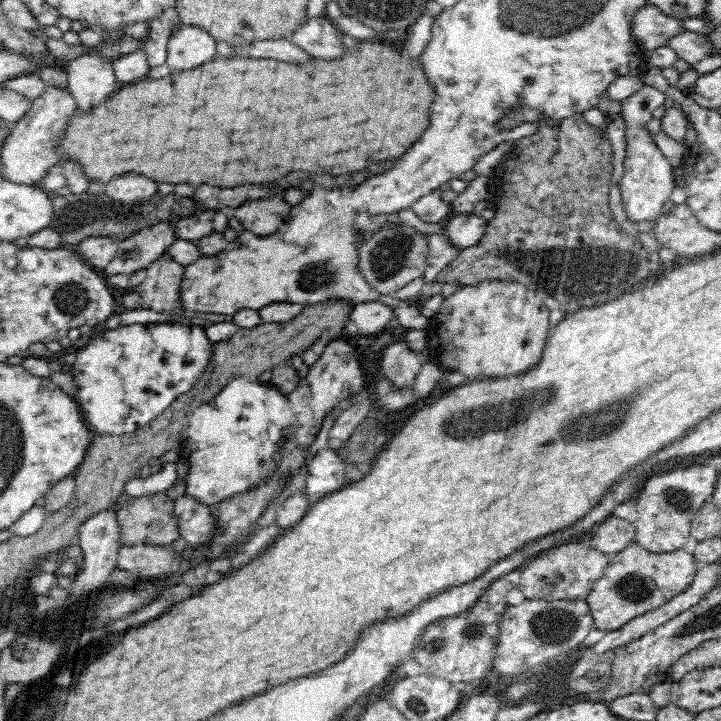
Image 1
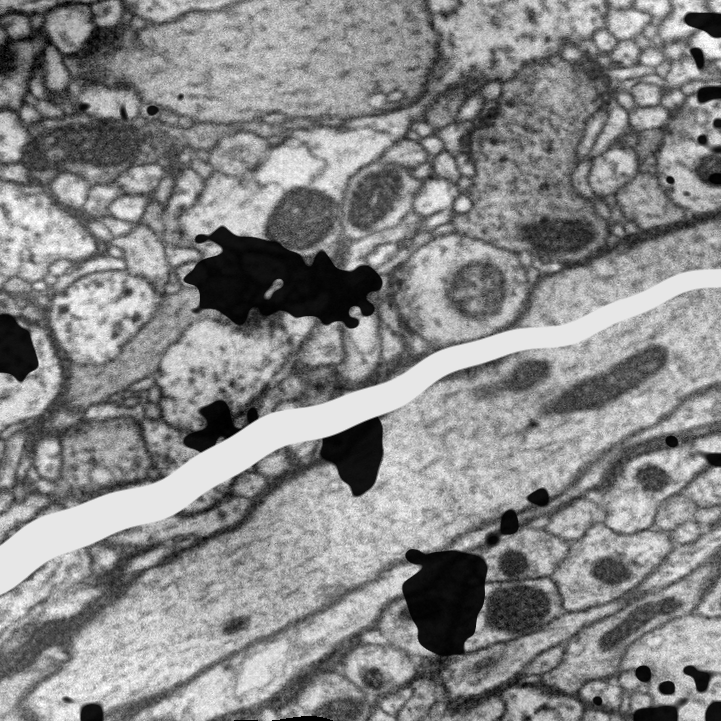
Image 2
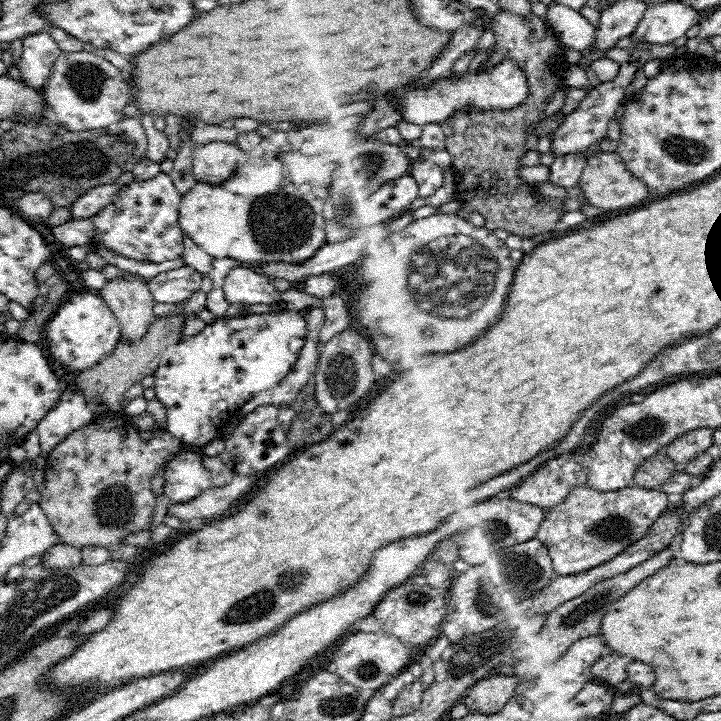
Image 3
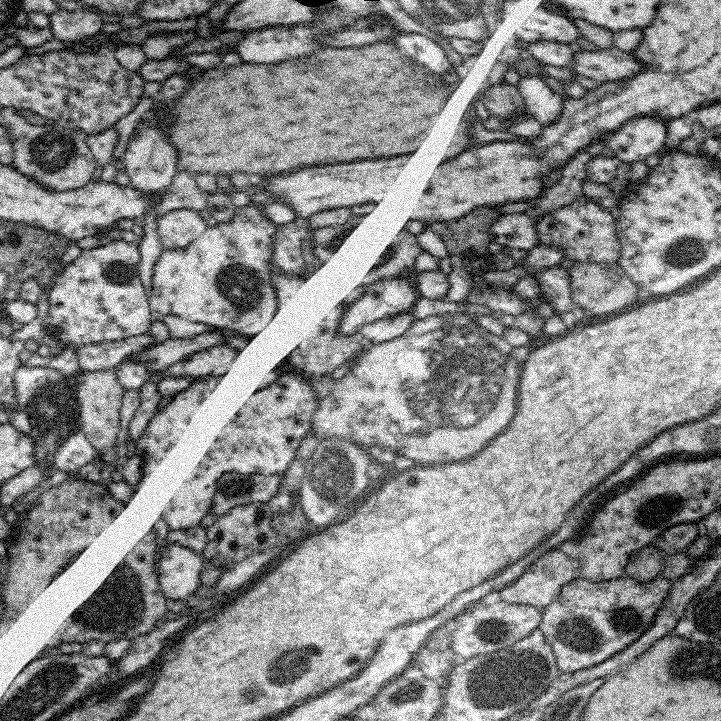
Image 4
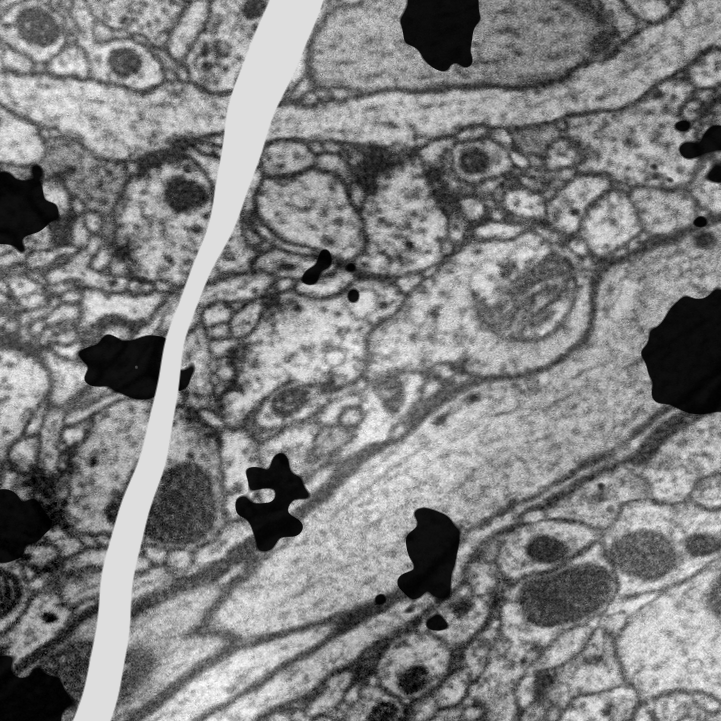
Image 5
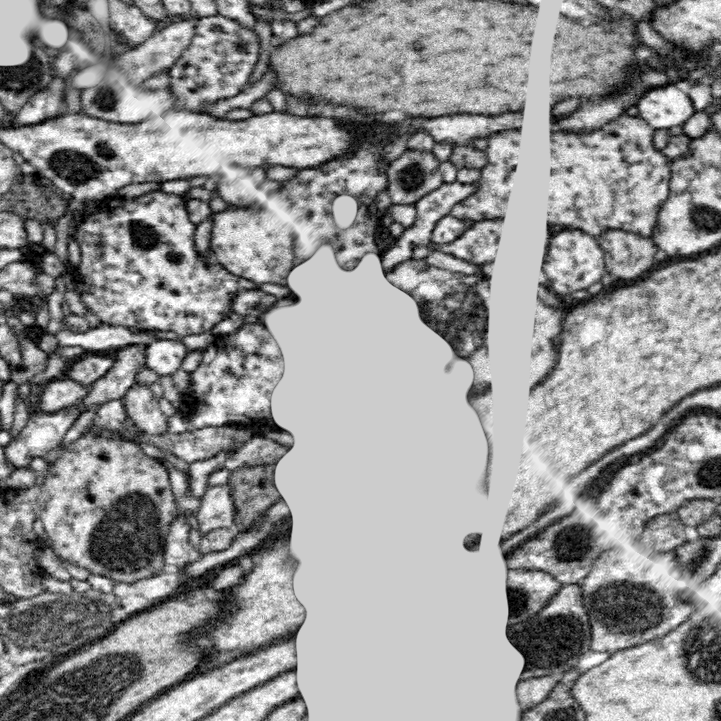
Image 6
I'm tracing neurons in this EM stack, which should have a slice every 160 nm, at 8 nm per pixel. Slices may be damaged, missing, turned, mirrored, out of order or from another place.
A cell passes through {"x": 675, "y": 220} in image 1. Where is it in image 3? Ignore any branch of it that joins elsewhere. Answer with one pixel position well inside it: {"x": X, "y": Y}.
{"x": 606, "y": 184}

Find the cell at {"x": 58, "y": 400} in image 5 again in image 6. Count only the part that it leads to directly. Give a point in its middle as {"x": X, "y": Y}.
{"x": 65, "y": 393}

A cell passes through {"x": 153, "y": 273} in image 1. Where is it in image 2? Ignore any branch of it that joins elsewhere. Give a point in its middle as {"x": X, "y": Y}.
{"x": 145, "y": 257}

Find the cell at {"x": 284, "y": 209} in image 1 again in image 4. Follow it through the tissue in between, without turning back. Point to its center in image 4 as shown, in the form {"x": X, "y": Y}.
{"x": 180, "y": 228}

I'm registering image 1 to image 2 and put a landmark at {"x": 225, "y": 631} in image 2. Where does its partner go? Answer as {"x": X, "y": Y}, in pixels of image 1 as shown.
{"x": 261, "y": 666}

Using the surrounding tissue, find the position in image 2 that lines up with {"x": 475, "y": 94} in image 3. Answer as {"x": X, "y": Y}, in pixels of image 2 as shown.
{"x": 506, "y": 107}

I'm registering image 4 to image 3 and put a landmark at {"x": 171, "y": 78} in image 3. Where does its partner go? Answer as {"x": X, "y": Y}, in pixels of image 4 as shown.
{"x": 136, "y": 152}

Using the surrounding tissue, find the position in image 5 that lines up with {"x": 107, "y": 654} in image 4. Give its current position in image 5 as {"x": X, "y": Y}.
{"x": 169, "y": 562}

